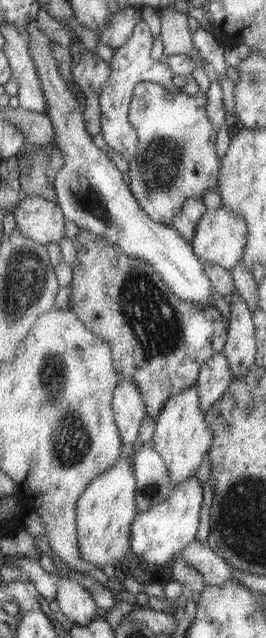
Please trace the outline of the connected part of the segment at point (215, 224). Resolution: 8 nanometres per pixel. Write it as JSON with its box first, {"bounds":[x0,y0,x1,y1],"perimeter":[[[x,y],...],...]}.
{"bounds":[193,207,248,271],"perimeter":[[[224,207],[209,211],[197,228],[197,233],[193,241],[196,255],[200,256],[203,263],[212,263],[220,265],[229,271],[234,270],[243,261],[244,252],[247,251],[248,244],[248,223],[242,215],[235,215],[229,209]]]}

